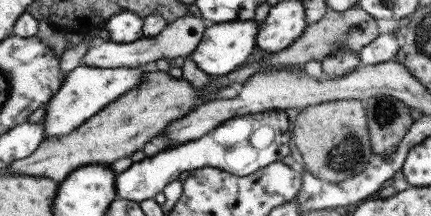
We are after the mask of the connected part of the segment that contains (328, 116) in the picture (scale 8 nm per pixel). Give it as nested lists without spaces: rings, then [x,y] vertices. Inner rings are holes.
[[[347,99],[322,102],[301,108],[295,117],[291,135],[294,153],[311,175],[339,183],[361,172],[372,157],[371,141],[363,100]]]

